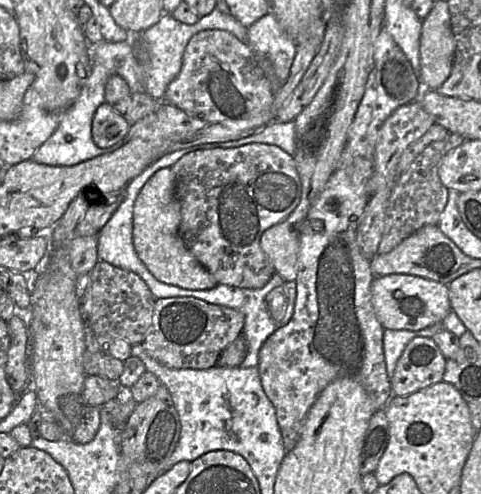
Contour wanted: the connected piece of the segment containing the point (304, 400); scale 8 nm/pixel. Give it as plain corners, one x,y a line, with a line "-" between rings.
382,27
374,42
372,67
339,164
298,228
298,274
295,279
297,294
293,315
287,324
278,326
267,338
259,353
258,371
262,387
275,408
286,453
296,445
310,408
331,382
343,377
354,379
369,395
376,410
384,408
393,396
385,366
384,327
378,320
372,303
371,284
374,276
370,260
362,254
359,247
357,228
370,199
366,185
374,171
379,130
393,111
414,102
418,93
419,82
410,61

